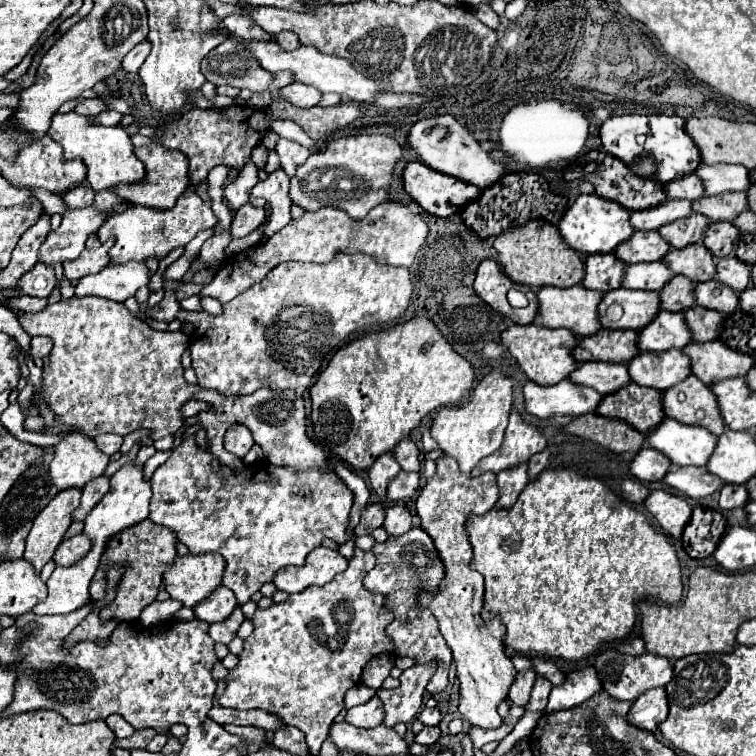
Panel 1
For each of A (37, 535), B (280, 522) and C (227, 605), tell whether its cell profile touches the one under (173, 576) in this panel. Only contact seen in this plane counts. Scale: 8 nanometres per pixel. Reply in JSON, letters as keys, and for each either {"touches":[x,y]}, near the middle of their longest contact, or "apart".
{"A":"apart","B":{"touches":[220,555]},"C":{"touches":[208,596]}}

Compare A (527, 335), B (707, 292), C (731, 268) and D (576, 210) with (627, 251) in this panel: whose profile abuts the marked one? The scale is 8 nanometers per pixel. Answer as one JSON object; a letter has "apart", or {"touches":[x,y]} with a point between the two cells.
{"A":"apart","B":"apart","C":"apart","D":{"touches":[624,240]}}

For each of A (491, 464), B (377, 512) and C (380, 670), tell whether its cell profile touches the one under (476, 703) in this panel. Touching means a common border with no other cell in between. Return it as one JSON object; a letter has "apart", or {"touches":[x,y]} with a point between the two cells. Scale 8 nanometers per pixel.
{"A":{"touches":[481,474]},"B":"apart","C":"apart"}

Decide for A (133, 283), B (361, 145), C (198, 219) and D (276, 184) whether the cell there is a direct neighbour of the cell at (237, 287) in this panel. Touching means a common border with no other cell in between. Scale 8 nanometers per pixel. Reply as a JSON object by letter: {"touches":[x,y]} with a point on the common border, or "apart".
{"A":"apart","B":{"touches":[345,210]},"C":"apart","D":{"touches":[277,231]}}

